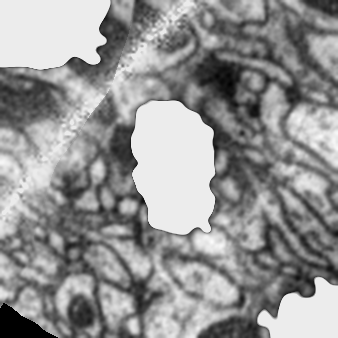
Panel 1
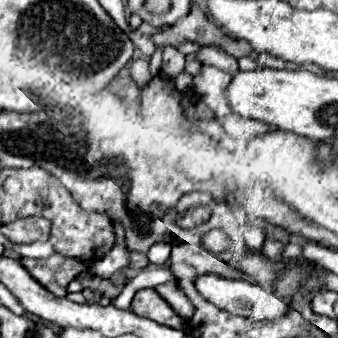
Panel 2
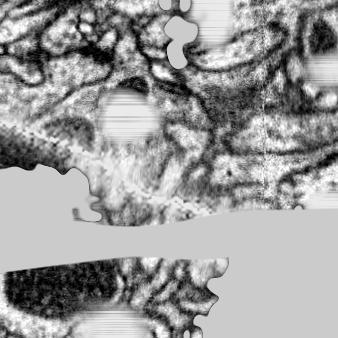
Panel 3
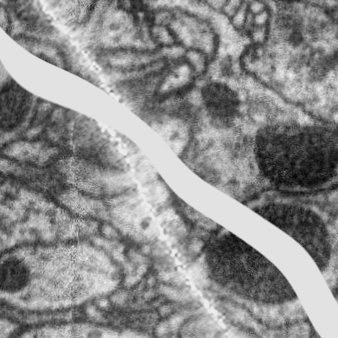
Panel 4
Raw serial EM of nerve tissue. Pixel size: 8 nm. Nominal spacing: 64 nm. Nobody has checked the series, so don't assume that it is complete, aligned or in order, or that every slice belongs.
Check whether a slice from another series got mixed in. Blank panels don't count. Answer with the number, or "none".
none

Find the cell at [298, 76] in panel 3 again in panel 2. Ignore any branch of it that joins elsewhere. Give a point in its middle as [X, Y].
[273, 248]

